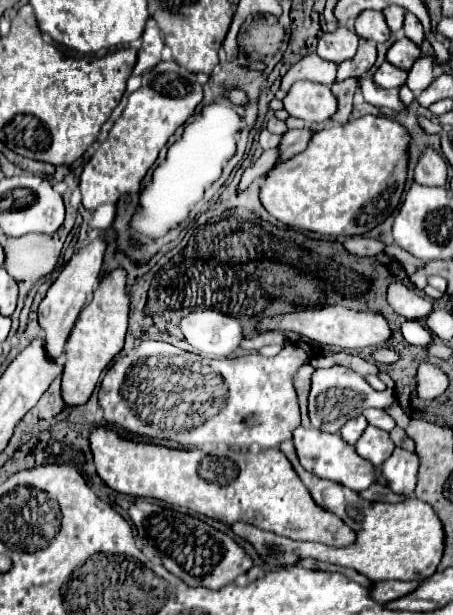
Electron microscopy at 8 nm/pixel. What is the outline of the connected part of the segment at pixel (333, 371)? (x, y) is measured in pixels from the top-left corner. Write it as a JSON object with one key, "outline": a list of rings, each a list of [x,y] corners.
{"outline":[[[334,365],[328,369],[316,369],[312,375],[312,391],[308,399],[308,413],[312,427],[326,431],[326,433],[338,433],[340,427],[350,421],[356,415],[362,415],[364,409],[368,407],[390,407],[392,403],[398,403],[398,395],[394,389],[386,391],[374,391],[368,381],[358,375],[356,371],[344,367],[344,365]]]}

